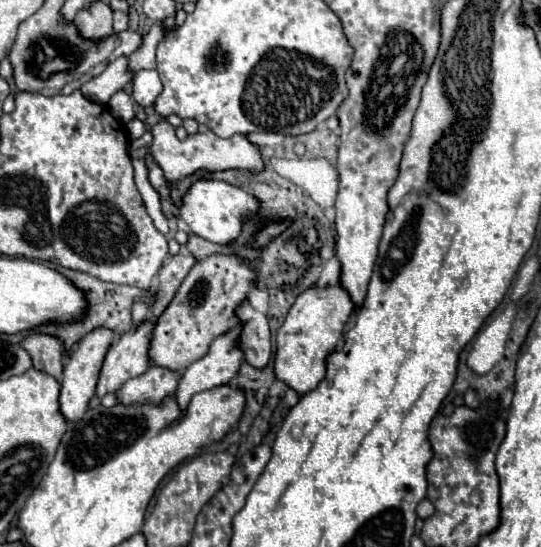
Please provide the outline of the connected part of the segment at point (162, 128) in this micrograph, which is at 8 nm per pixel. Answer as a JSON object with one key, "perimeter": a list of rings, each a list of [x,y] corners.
{"perimeter":[[[165,120],[155,124],[151,128],[151,134],[153,134],[151,154],[153,154],[155,162],[165,170],[165,178],[169,182],[179,182],[183,178],[195,174],[197,170],[207,170],[207,172],[231,170],[231,168],[249,170],[249,172],[265,170],[261,150],[255,144],[251,144],[247,140],[247,136],[243,136],[243,134],[235,134],[229,140],[225,140],[225,138],[217,138],[217,134],[213,134],[209,130],[205,134],[191,134],[187,140],[179,140],[175,136],[175,128]]]}

